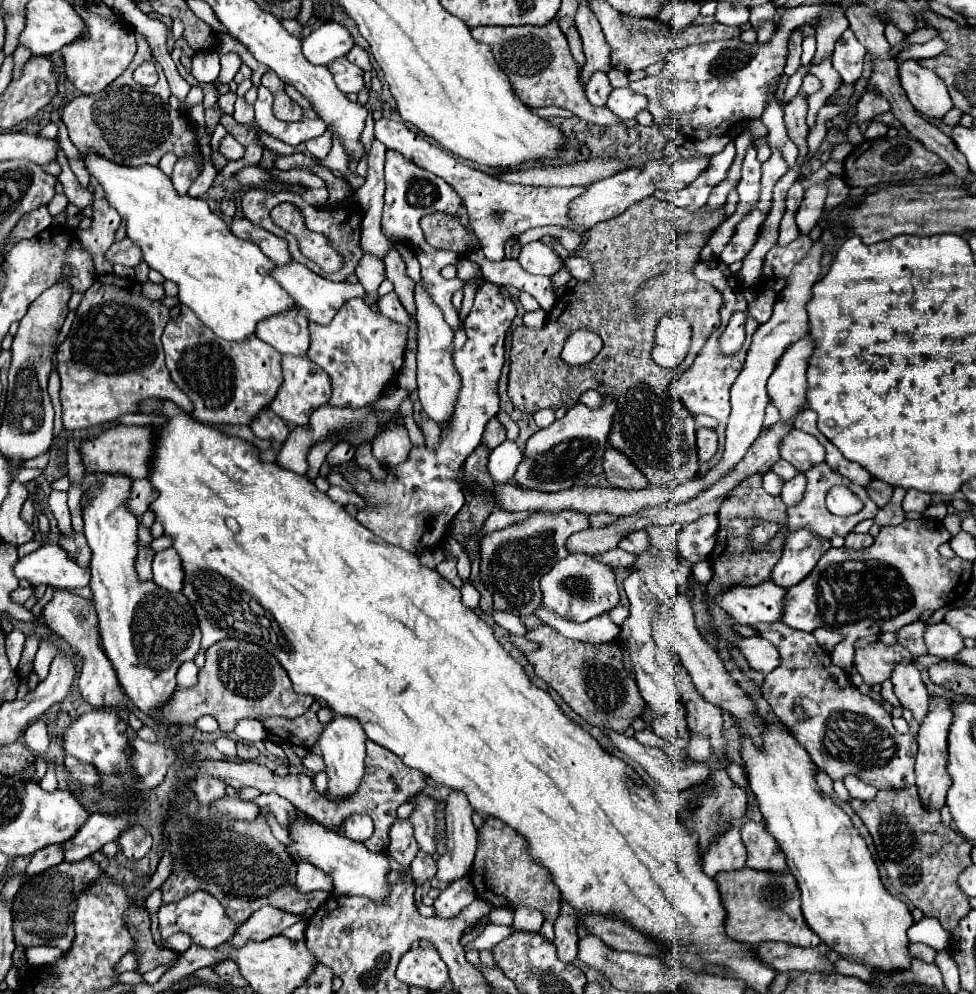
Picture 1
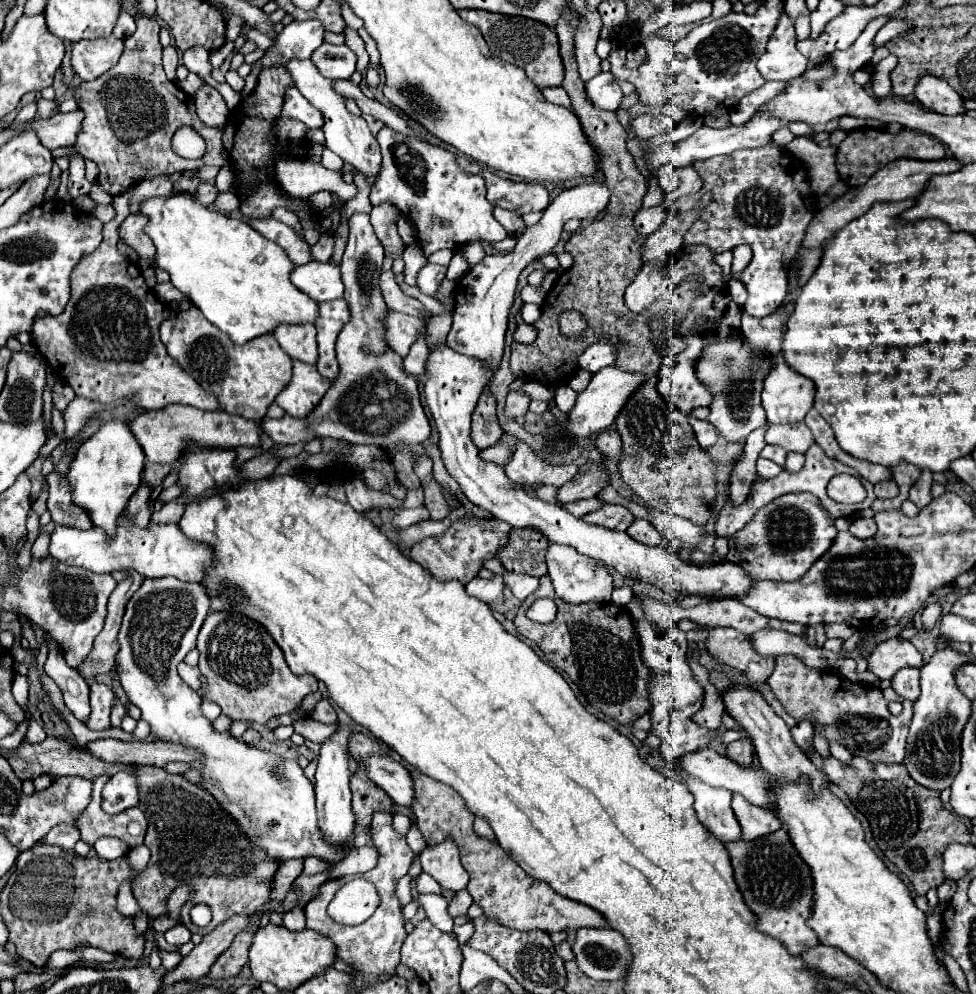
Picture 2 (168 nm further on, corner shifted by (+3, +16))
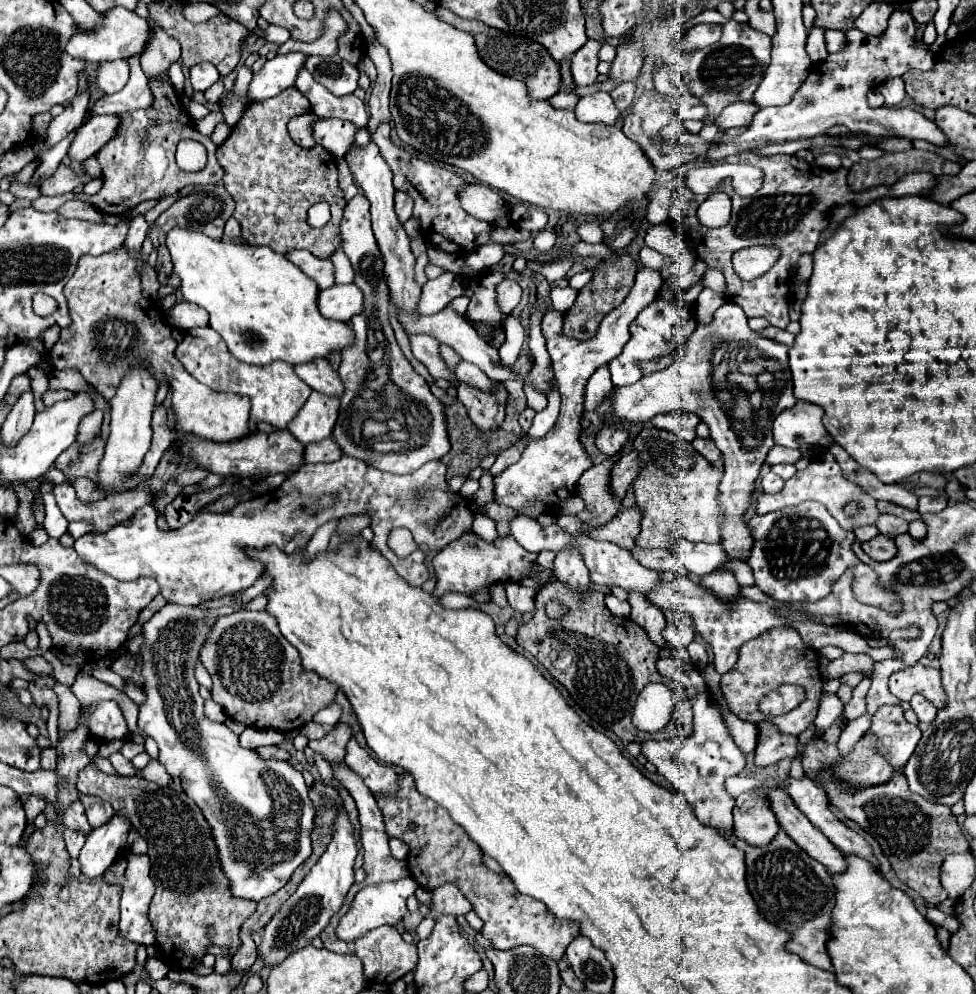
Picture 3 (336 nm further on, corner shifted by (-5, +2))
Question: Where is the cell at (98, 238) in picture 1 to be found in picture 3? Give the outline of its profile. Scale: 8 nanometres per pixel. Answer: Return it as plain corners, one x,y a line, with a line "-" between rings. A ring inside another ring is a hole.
150,80
150,88
154,94
154,106
148,110
134,110
134,112
122,114
118,134
96,154
98,162
102,164
104,186
98,194
84,198
84,200
90,202
94,208
98,208
102,214
120,216
136,208
140,202
174,196
178,190
182,190
188,184
212,186
212,184
218,184
218,180
222,180
224,176
224,170
218,166
218,160
214,156
216,144
212,144
210,136
202,136
194,130
192,118
184,112
182,102
172,82
170,80
166,82
-
184,138
192,138
204,144
208,152
206,168
196,174
186,174
174,162
176,146

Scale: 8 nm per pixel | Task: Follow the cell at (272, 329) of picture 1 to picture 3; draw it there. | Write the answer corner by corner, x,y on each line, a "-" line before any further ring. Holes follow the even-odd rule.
318,358
312,364
298,364
298,366
294,366
294,370
312,390
316,390
320,394
340,398
344,392
338,372
324,358

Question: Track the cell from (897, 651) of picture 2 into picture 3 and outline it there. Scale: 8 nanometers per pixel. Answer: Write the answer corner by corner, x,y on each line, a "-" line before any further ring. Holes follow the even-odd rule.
916,664
912,668
906,668
902,672
892,674
890,692
904,702
910,702
910,698
914,694
922,694
938,710
948,704
948,698
944,694
942,684
940,684
940,670
928,668
922,664

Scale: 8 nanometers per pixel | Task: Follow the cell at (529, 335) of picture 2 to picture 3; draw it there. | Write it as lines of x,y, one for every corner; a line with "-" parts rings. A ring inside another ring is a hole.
524,388
524,392
526,392
526,398
528,398
528,408
540,412
540,410
546,406
546,398
544,398
544,394
540,394
538,390
534,390
534,388

